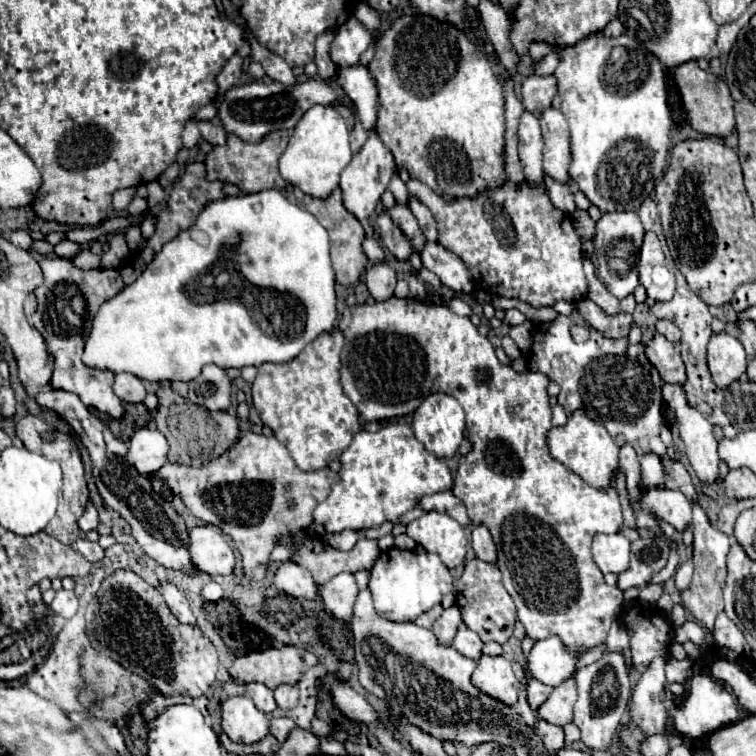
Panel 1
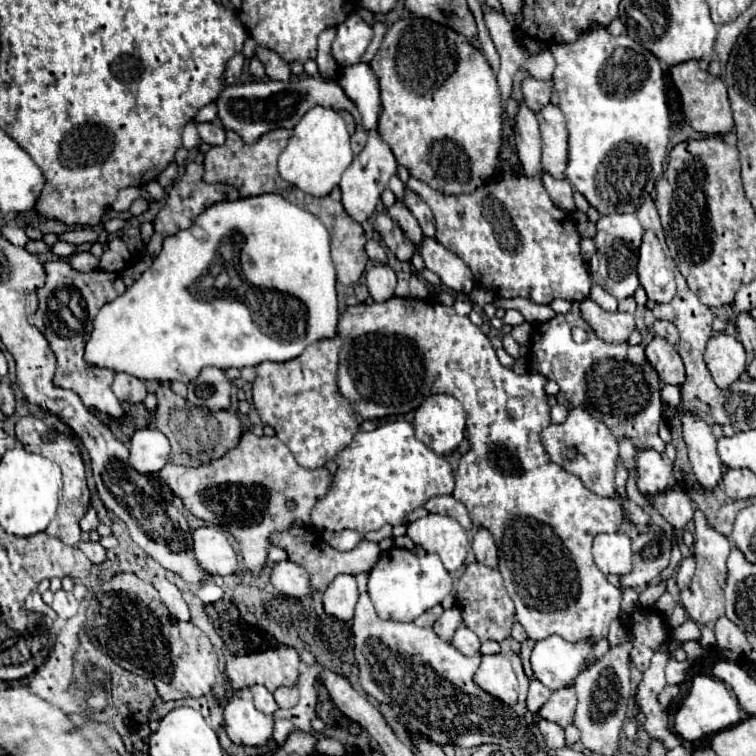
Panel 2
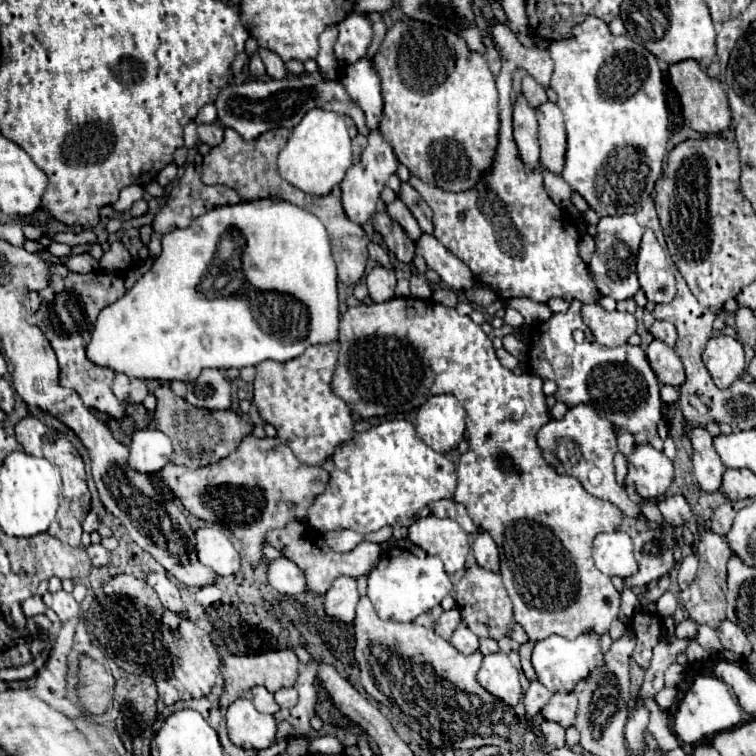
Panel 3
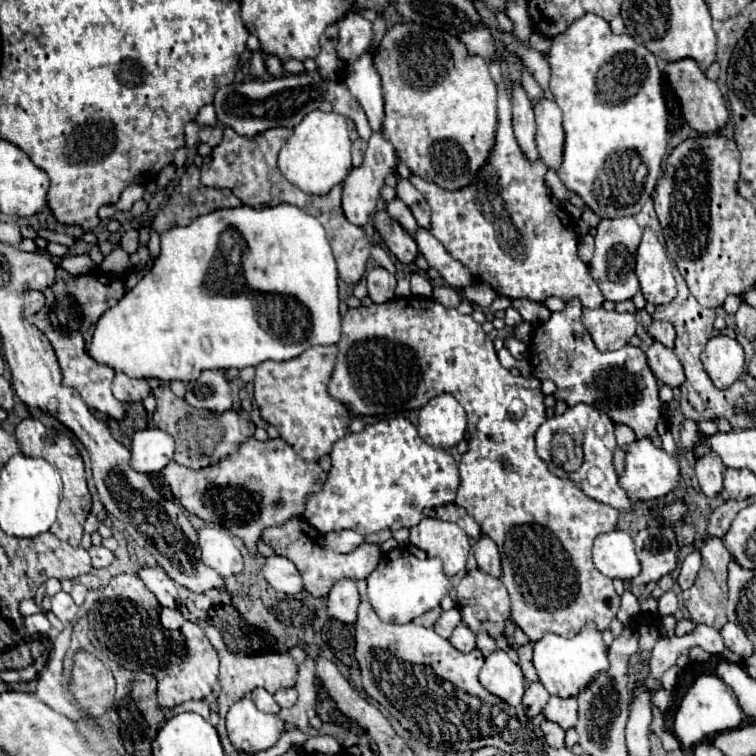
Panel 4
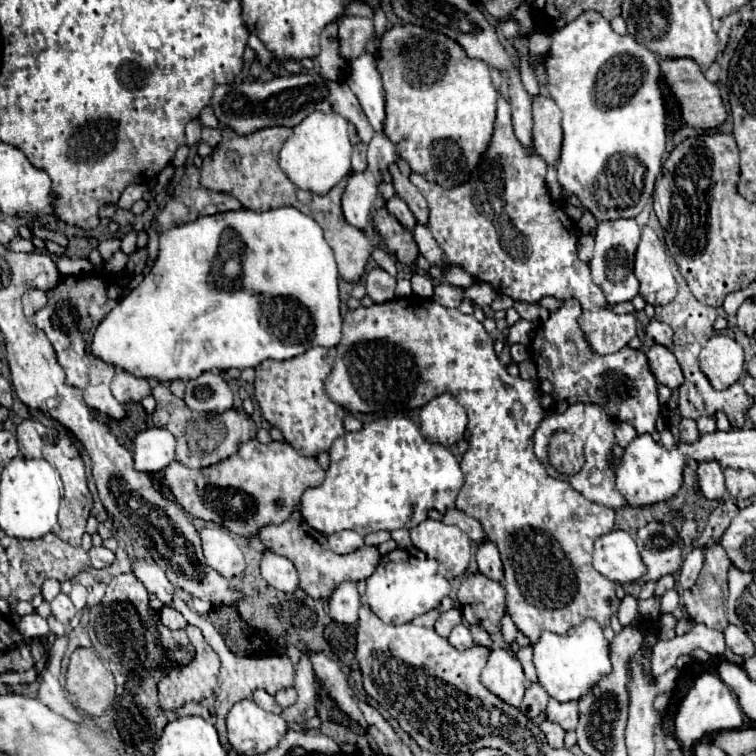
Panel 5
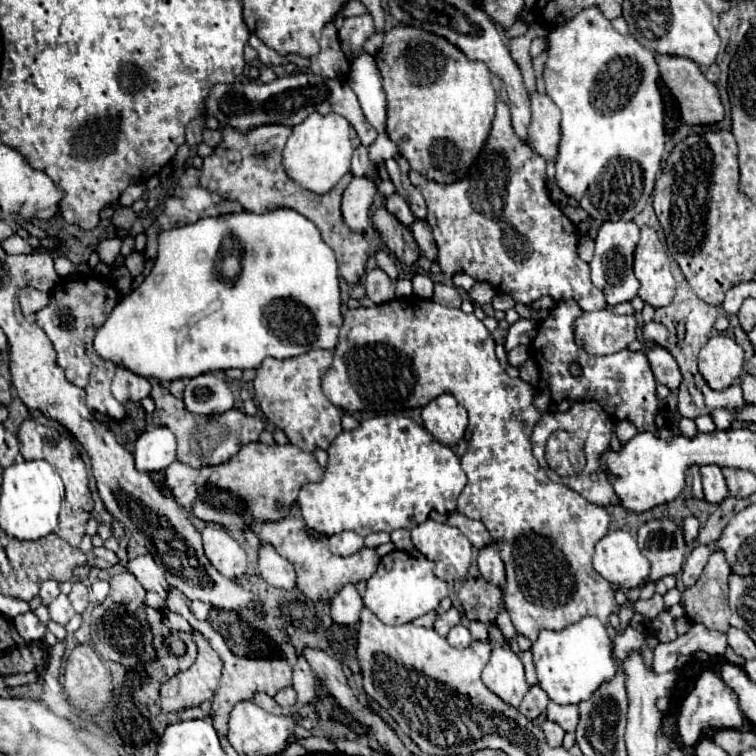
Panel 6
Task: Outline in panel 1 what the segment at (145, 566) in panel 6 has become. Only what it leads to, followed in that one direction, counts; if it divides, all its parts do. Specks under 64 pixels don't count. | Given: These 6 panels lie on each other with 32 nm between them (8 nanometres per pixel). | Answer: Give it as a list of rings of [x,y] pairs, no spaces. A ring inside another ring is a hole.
[[[160,582],[160,594],[164,598],[164,602],[168,604],[170,612],[184,624],[196,624],[196,618],[192,616],[192,610],[184,598],[184,594],[170,582]]]

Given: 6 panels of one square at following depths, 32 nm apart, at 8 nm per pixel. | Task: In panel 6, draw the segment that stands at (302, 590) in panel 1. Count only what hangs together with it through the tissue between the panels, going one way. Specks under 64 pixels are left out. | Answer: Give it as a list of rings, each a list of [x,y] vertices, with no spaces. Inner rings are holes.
[[[260,544],[258,548],[258,572],[260,576],[276,586],[276,588],[284,588],[284,590],[292,590],[294,588],[294,566],[282,558],[270,544]]]

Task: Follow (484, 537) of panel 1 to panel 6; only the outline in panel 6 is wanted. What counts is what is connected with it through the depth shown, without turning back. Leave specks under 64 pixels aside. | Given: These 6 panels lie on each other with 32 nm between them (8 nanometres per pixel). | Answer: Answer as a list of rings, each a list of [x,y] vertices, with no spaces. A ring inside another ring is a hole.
[[[486,546],[478,552],[478,570],[482,574],[484,580],[488,580],[490,584],[496,584],[498,588],[506,586],[506,572],[504,572],[504,562],[500,560],[498,548]]]

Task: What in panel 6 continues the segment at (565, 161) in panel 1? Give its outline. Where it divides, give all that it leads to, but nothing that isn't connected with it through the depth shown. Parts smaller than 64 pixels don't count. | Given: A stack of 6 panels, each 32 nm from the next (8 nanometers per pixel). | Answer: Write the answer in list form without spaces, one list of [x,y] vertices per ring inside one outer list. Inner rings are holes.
[[[530,92],[532,120],[528,126],[528,144],[544,158],[556,160],[560,142],[560,110],[548,94]]]

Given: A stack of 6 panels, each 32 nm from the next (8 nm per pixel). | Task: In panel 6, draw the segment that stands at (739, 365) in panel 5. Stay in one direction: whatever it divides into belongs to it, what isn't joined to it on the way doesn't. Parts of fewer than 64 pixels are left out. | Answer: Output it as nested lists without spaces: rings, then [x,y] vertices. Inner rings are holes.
[[[712,336],[698,354],[698,370],[712,390],[724,390],[742,376],[744,352],[728,336]]]

